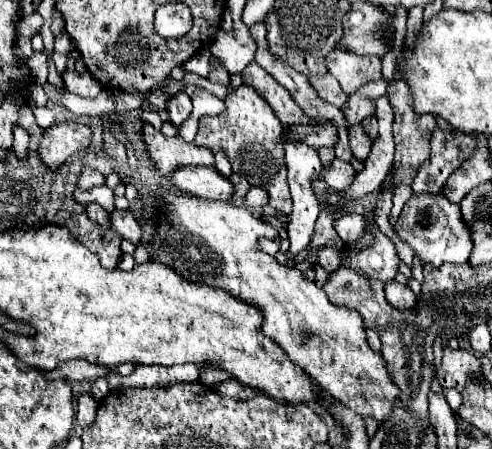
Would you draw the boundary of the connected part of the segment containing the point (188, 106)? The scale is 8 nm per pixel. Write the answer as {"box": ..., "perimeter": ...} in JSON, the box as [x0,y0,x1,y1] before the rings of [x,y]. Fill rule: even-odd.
{"box":[166,94,192,126],"perimeter":[[[178,94],[178,96],[172,96],[168,102],[166,102],[166,112],[172,120],[174,126],[180,126],[192,112],[192,102],[190,102],[190,96],[188,94]]]}

